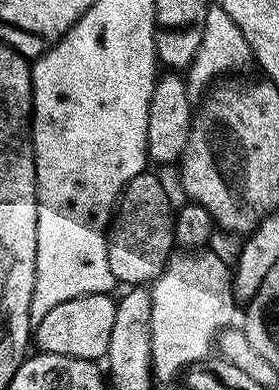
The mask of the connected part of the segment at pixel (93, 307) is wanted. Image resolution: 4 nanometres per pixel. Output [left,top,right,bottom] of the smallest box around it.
[35,294,116,362]

